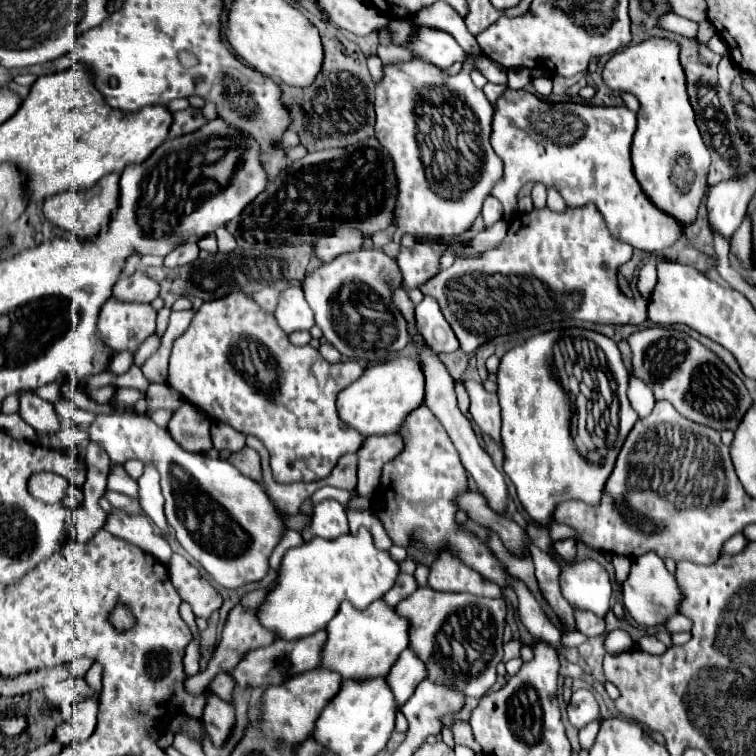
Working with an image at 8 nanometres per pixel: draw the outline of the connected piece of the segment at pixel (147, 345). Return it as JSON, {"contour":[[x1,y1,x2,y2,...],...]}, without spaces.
{"contour":[[152,334,152,336,142,344,142,348,136,352,136,354,138,354,138,356,136,356,136,364,140,366,140,364,144,362,144,358,152,356,158,348,160,348,160,336,158,336,158,334]]}

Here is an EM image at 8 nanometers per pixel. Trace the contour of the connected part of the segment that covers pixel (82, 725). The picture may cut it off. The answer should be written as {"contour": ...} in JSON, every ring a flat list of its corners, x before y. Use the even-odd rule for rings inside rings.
{"contour":[[86,698,84,702,76,704,76,714,56,730,56,740,62,744,86,740,96,728,96,714,98,702,94,698]]}

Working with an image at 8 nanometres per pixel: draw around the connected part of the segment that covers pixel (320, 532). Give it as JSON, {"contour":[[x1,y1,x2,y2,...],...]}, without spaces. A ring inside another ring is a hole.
{"contour":[[322,500,314,508,312,524,306,530,304,538,310,540,314,536,334,540,342,534,348,534,348,518,346,518,346,508,338,500]]}

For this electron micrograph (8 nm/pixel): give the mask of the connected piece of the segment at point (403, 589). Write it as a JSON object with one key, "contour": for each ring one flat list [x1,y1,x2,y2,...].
{"contour":[[400,574,396,578,396,586,392,586,392,590,388,590,388,594,384,594,384,602,388,606,396,606,400,600,404,600,406,596,410,596,414,590,416,590,416,580,414,576,408,576,408,574]]}

